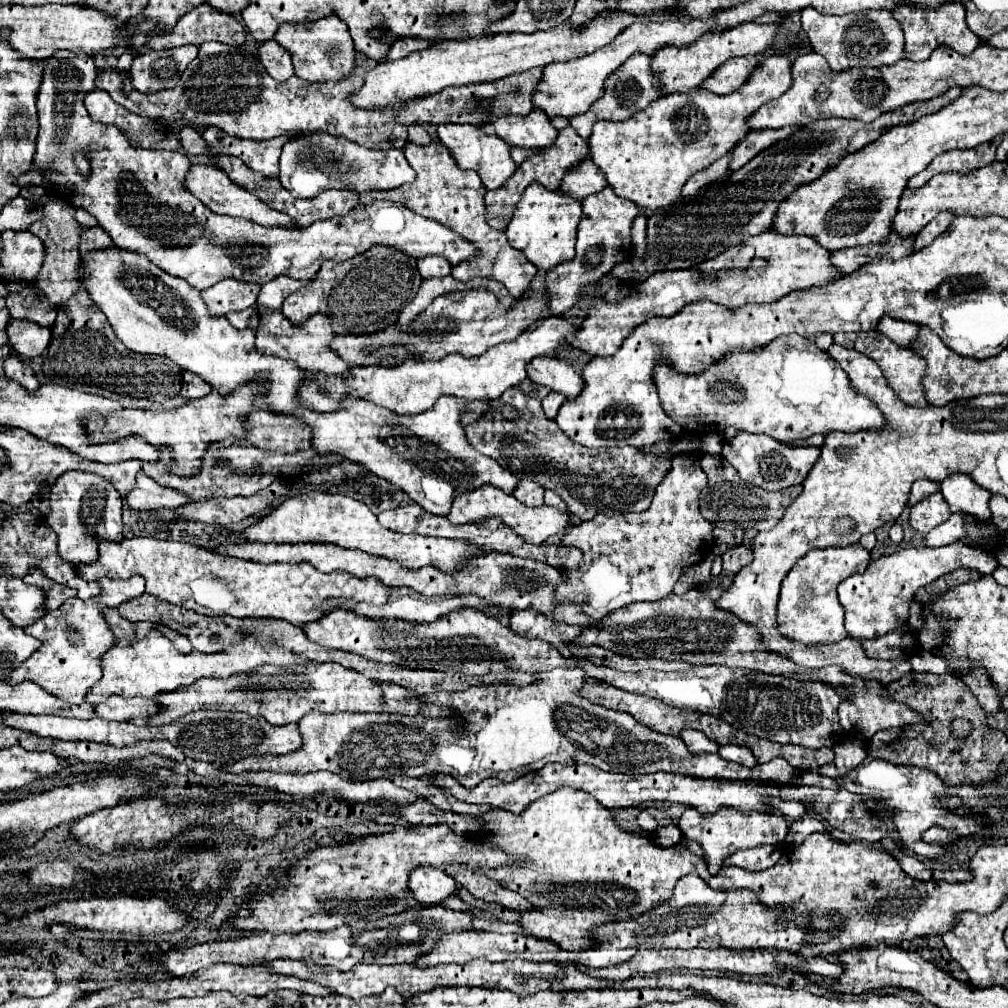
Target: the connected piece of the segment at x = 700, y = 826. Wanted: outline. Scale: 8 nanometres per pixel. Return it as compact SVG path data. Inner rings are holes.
M688 807L682 817L678 819L678 827L684 833L686 839L698 841L708 857L710 875L716 875L720 871L720 865L726 855L738 851L738 849L750 849L770 843L782 843L788 833L786 817L780 813L760 813L760 811L734 811L734 807L720 807L714 815L702 815L700 811L694 811L694 807Z

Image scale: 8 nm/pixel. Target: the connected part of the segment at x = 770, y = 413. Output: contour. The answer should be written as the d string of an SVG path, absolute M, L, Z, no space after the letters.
M800 335L778 337L764 349L756 351L734 351L698 375L680 375L668 367L658 367L654 371L654 381L664 411L676 423L680 423L682 429L688 431L724 431L726 427L736 427L750 433L770 435L782 443L794 443L804 441L816 433L856 433L862 429L880 431L886 427L886 419L882 411L878 411L878 405L874 405L874 401L870 401L860 391L854 391L846 371L842 371L842 367L830 359L826 351L818 349L814 341Z

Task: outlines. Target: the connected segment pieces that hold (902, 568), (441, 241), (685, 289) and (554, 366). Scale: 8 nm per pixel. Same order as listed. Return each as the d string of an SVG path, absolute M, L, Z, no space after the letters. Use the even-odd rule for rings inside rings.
M954 541L944 547L904 547L892 555L876 559L864 573L856 573L838 585L840 605L846 611L848 635L854 639L876 639L888 631L906 627L910 617L910 603L914 601L916 591L962 565L970 565L972 569L990 575L998 561L992 553L970 547L962 541Z
M56 51L52 57L42 59L42 65L44 65L44 71L42 71L40 91L36 99L40 127L38 127L38 139L36 139L34 167L46 171L46 177L60 187L62 197L66 197L66 203L70 205L74 203L74 207L82 207L90 215L94 215L100 227L108 231L116 247L146 255L154 265L158 265L160 269L164 269L174 277L186 279L194 289L200 289L200 291L208 289L214 283L228 277L240 279L240 281L252 281L258 285L278 275L288 275L292 279L314 279L324 259L346 261L358 253L368 251L372 245L390 245L416 259L440 255L448 259L450 265L470 261L478 253L478 249L470 241L462 239L456 231L450 231L446 225L438 221L420 217L410 209L406 209L402 203L392 203L392 201L356 205L350 209L348 215L336 215L326 221L316 221L306 229L282 229L282 227L268 229L248 219L218 215L206 209L200 199L196 199L190 191L186 191L184 179L192 163L182 151L148 151L148 149L130 147L130 143L124 139L124 135L116 127L96 123L88 117L88 111L84 107L84 97L88 95L88 91L96 87L94 81L98 71L94 63L94 55ZM78 149L86 151L88 157L92 159L90 177L80 177L72 161Z
M770 229L726 249L714 259L702 261L692 269L658 271L642 281L622 303L608 305L596 297L580 331L568 337L568 343L590 355L614 355L634 327L656 315L676 315L686 303L706 299L724 305L726 309L738 309L748 303L772 303L790 291L822 287L836 279L842 279L842 273L836 271L830 263L830 253L816 239L810 239L808 235L782 235Z
M534 357L526 369L534 383L546 385L556 393L566 395L566 399L576 399L582 393L584 379L572 369L570 363L558 357Z

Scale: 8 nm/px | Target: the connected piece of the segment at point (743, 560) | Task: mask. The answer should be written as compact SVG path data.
M732 547L722 555L722 559L724 559L724 573L734 575L742 565L748 565L752 561L752 551L748 547Z

